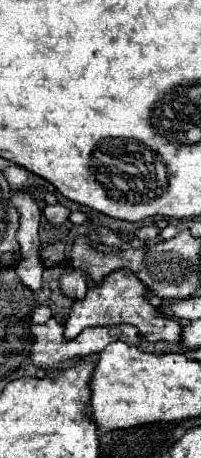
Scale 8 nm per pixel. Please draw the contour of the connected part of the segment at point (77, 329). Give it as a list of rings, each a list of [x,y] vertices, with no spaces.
[[[126,269],[114,271],[102,283],[90,283],[90,277],[88,277],[88,293],[86,293],[86,297],[82,301],[74,301],[70,319],[66,321],[64,339],[74,339],[88,327],[114,327],[114,325],[128,323],[128,325],[138,327],[142,337],[152,341],[152,343],[156,343],[156,341],[178,343],[180,329],[182,329],[180,323],[174,321],[174,319],[160,317],[156,313],[156,307],[152,307],[146,301],[144,293],[146,293],[146,287],[142,285],[142,281],[136,275],[132,275],[130,271],[126,271]]]

